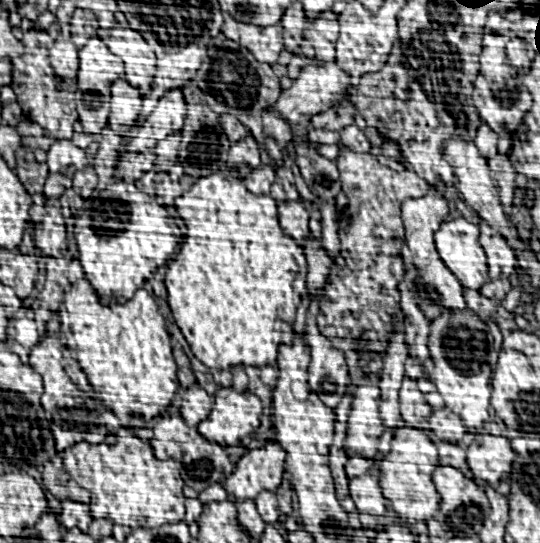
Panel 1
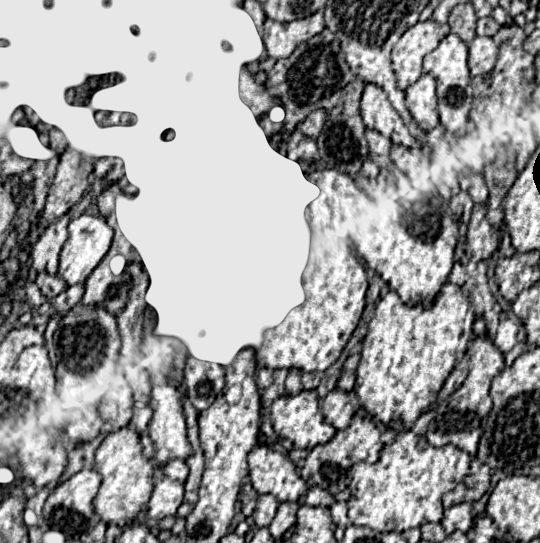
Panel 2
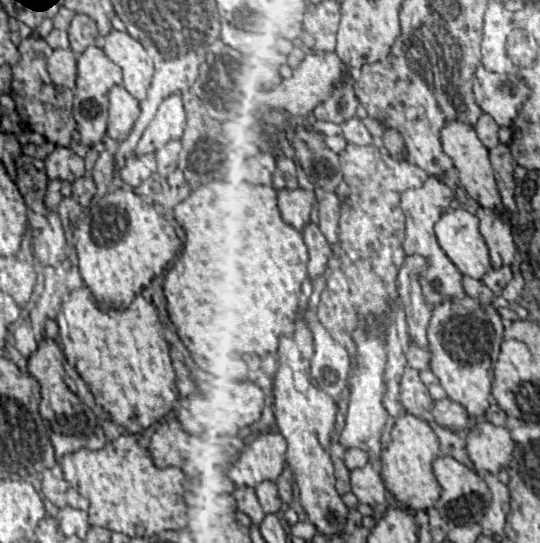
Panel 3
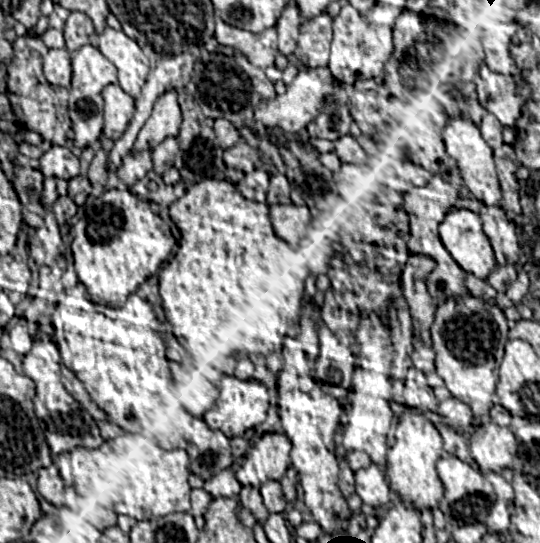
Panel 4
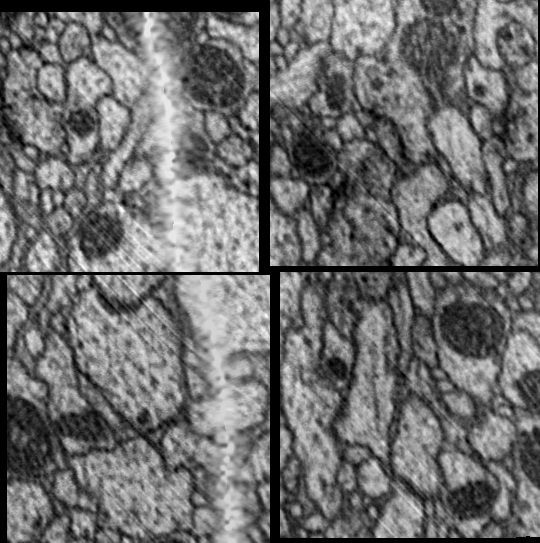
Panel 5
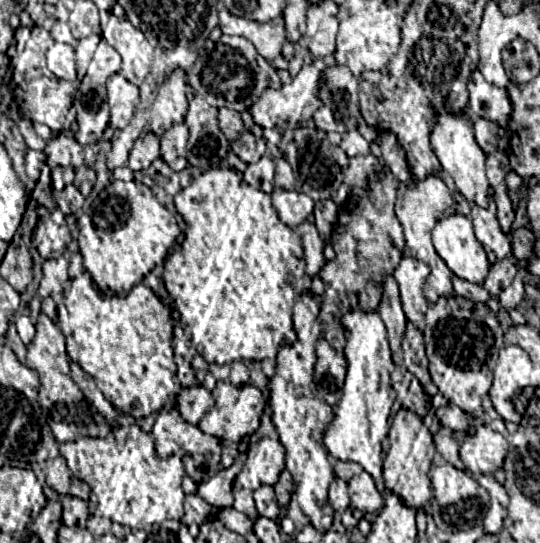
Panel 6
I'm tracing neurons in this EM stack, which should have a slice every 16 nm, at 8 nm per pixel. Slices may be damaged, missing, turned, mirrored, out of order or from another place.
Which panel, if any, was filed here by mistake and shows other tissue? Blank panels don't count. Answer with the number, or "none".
none

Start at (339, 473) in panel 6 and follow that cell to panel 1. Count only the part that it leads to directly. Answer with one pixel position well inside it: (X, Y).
(357, 466)

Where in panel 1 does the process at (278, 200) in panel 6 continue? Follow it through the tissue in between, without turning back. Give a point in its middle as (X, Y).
(294, 216)

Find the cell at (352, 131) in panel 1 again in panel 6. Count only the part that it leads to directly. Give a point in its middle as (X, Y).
(353, 145)

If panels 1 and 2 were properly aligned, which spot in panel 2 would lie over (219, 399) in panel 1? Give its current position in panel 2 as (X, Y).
(313, 403)

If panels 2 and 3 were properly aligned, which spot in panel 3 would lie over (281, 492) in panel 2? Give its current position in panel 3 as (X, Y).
(252, 479)

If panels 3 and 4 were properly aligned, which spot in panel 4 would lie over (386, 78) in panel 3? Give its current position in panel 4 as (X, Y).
(379, 95)

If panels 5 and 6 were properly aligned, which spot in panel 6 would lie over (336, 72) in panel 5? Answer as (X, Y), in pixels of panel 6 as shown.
(340, 87)

